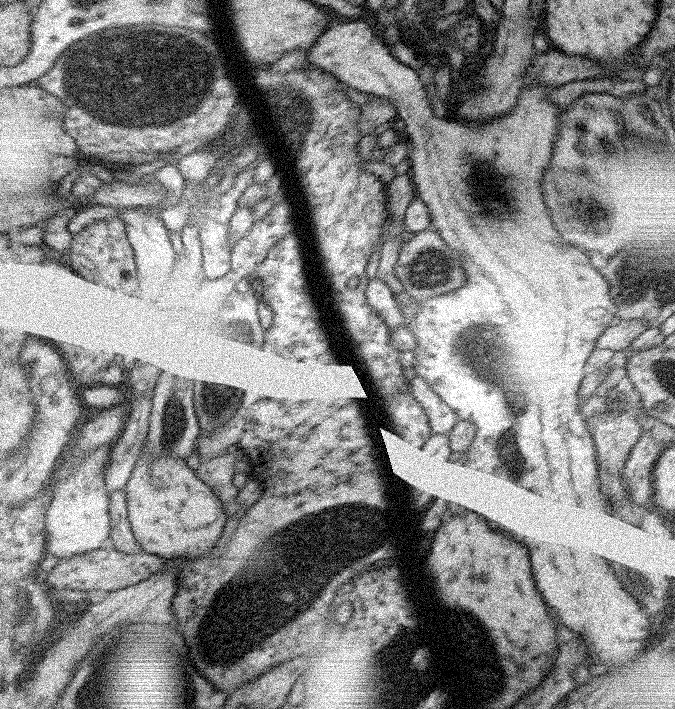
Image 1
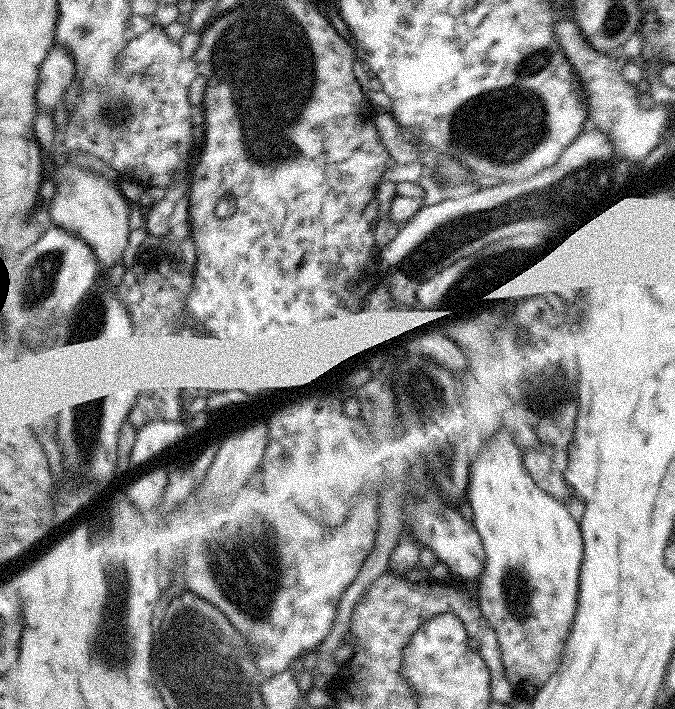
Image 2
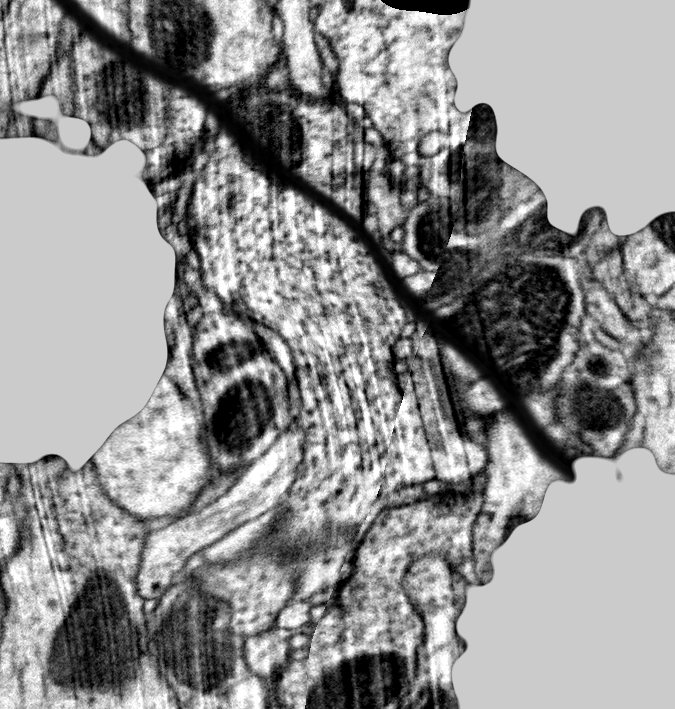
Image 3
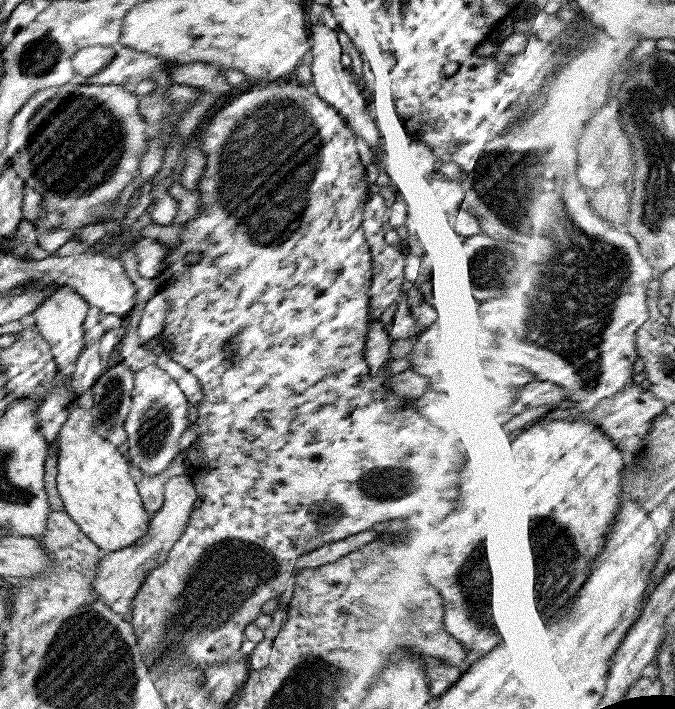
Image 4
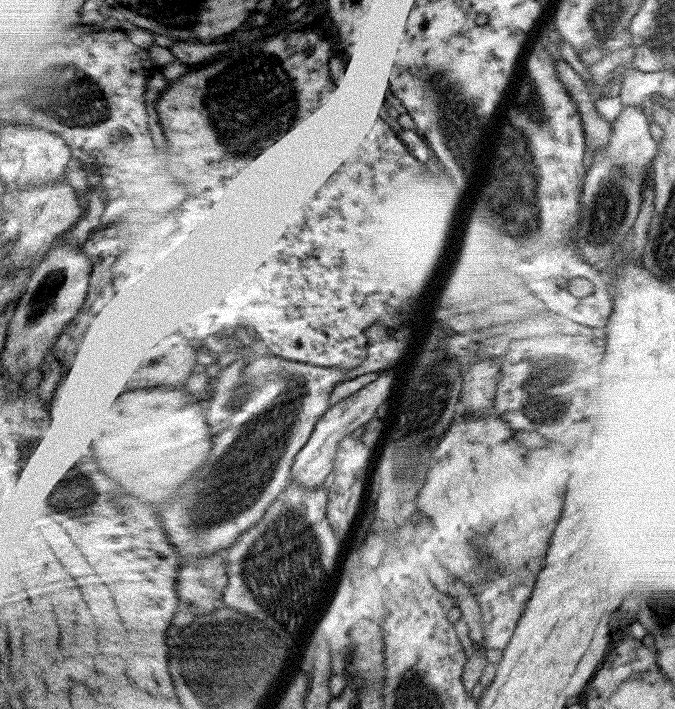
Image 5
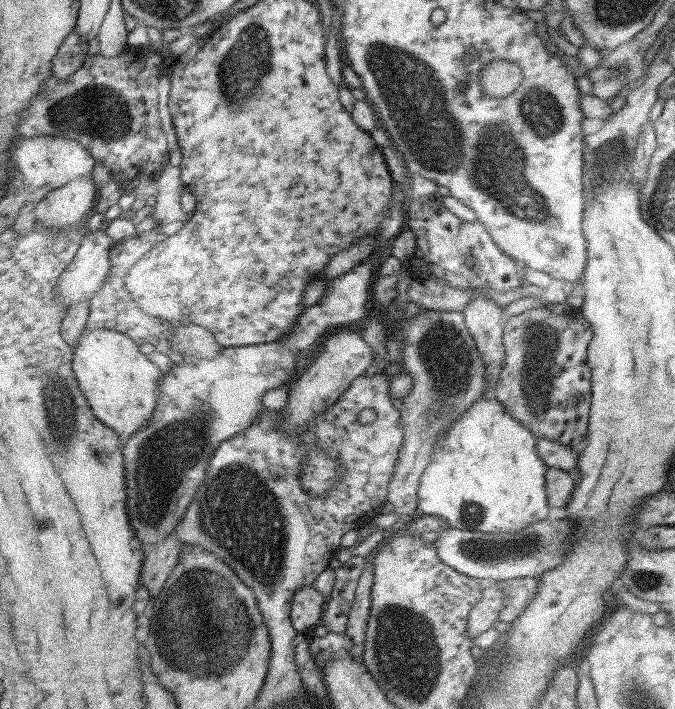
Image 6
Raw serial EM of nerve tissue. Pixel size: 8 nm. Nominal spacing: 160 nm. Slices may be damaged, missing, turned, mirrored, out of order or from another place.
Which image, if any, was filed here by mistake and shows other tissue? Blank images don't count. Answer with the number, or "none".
none

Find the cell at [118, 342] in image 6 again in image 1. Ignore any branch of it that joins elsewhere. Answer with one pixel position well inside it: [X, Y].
[176, 516]

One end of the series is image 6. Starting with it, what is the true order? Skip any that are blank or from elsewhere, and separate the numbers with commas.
6, 5, 2, 3, 4, 1

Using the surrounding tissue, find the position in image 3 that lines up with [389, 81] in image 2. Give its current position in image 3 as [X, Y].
[380, 128]

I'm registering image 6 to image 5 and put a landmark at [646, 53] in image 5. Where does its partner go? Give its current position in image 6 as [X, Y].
[652, 55]

